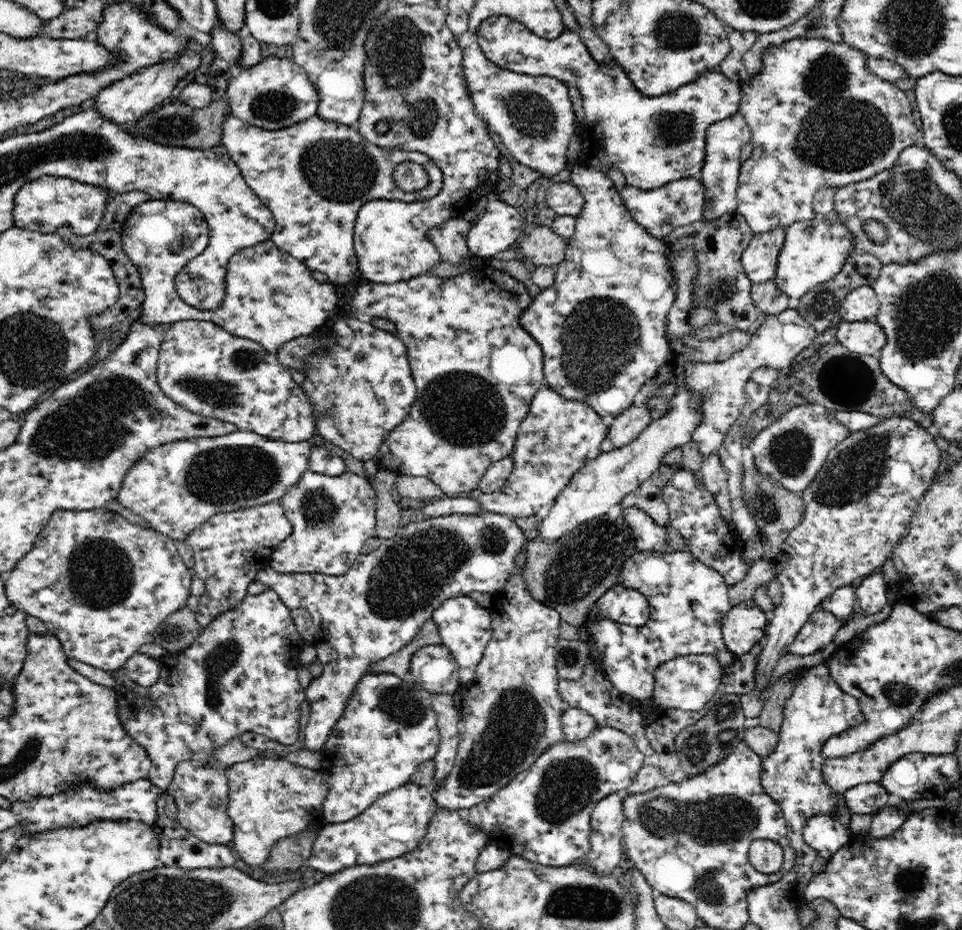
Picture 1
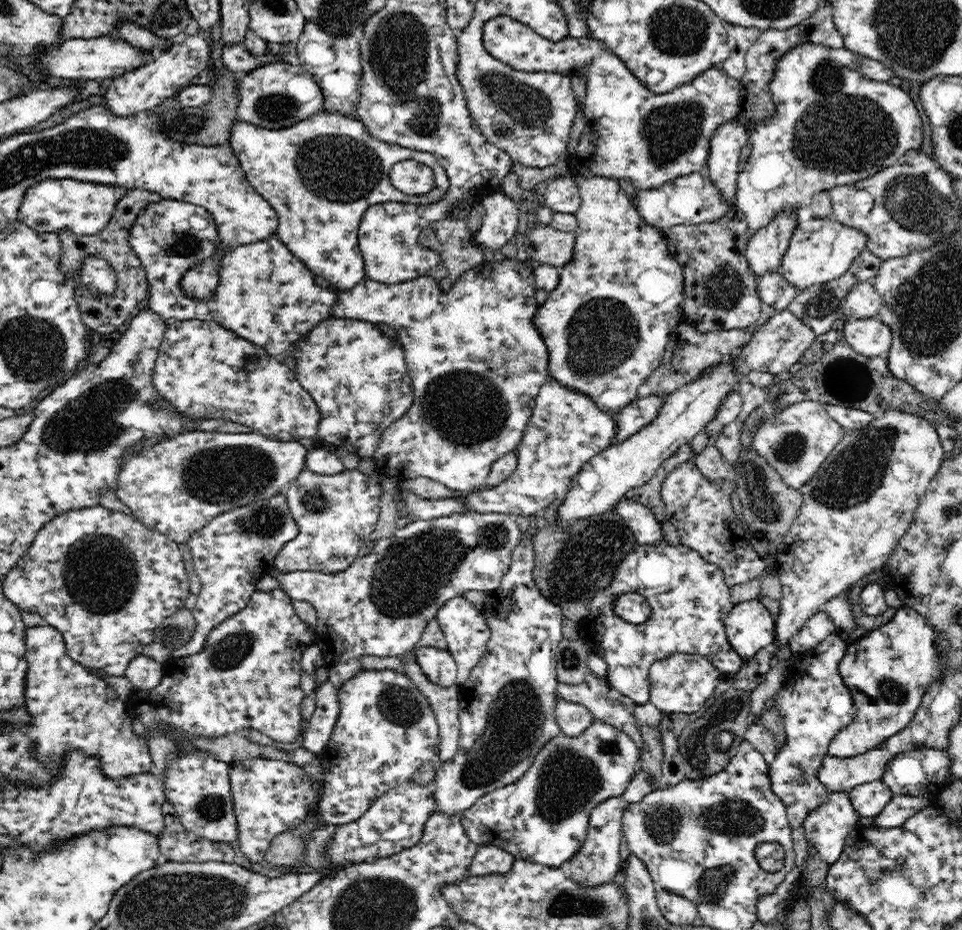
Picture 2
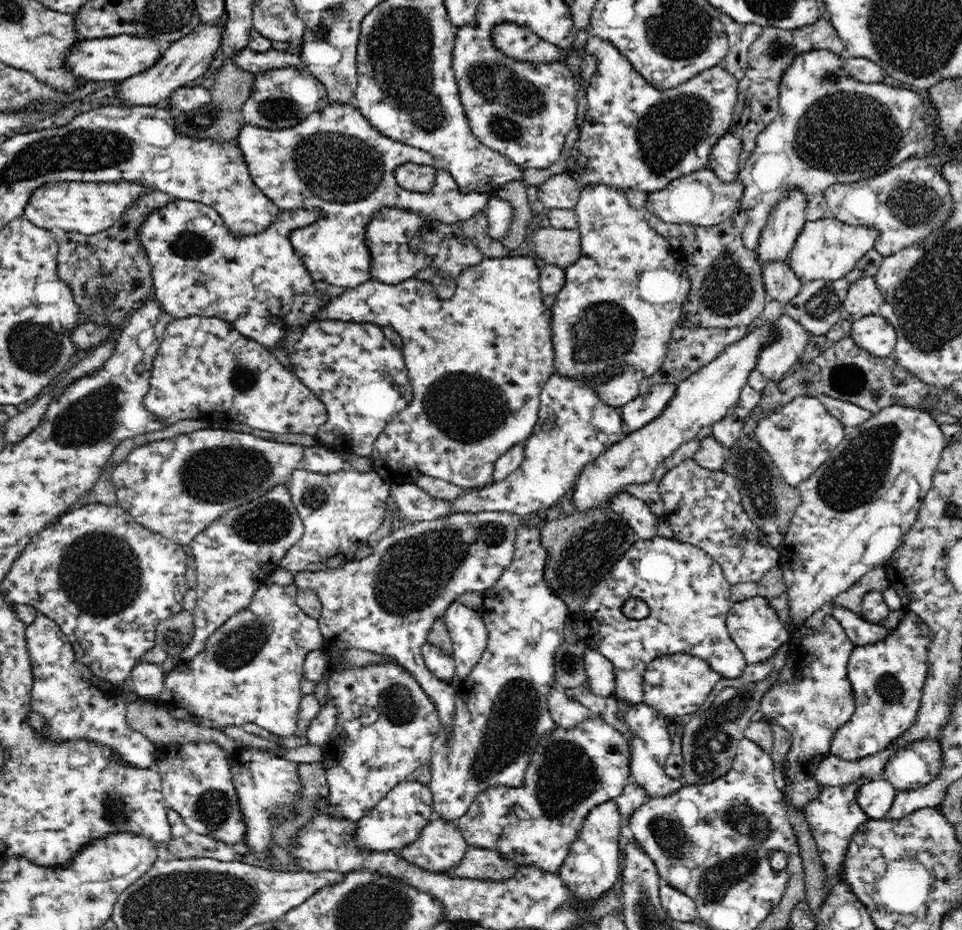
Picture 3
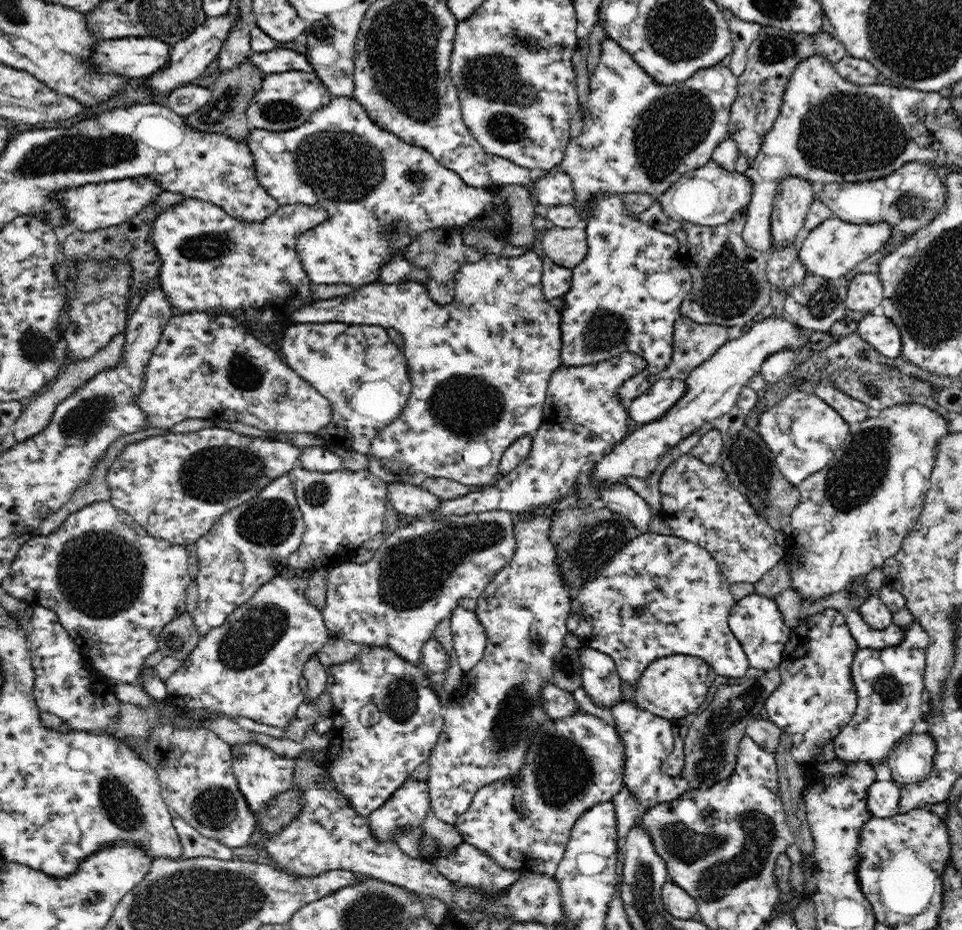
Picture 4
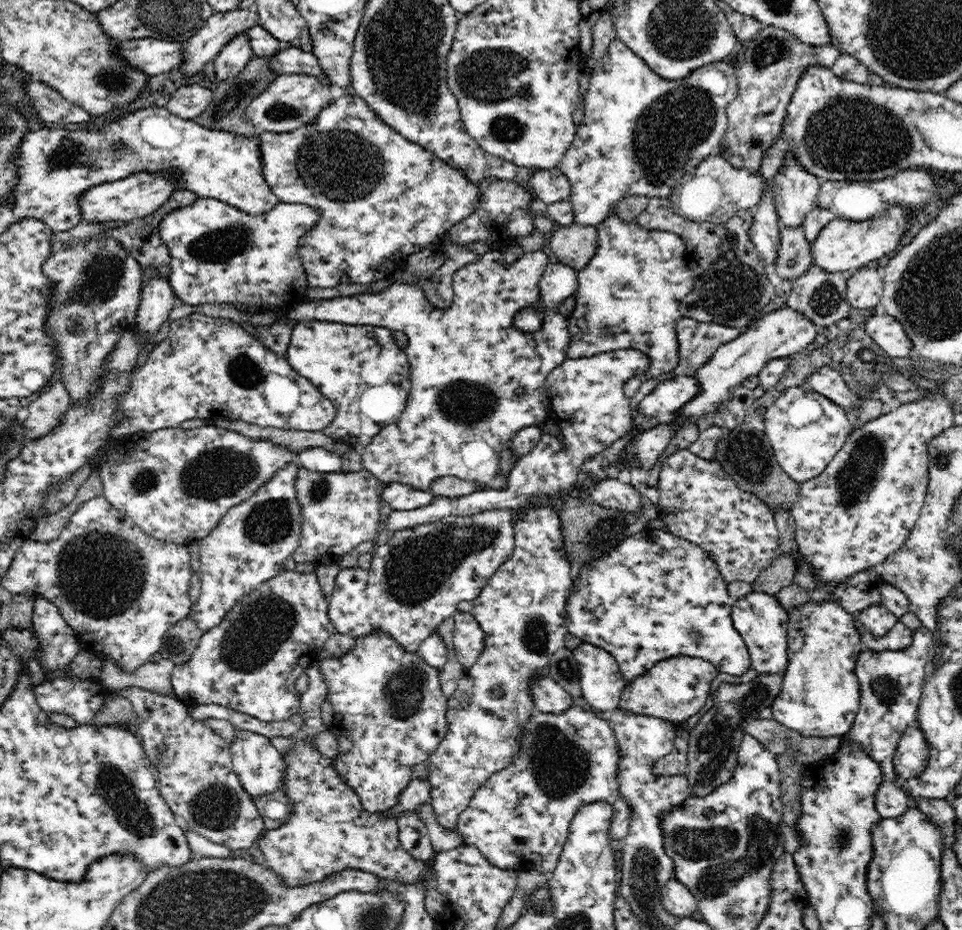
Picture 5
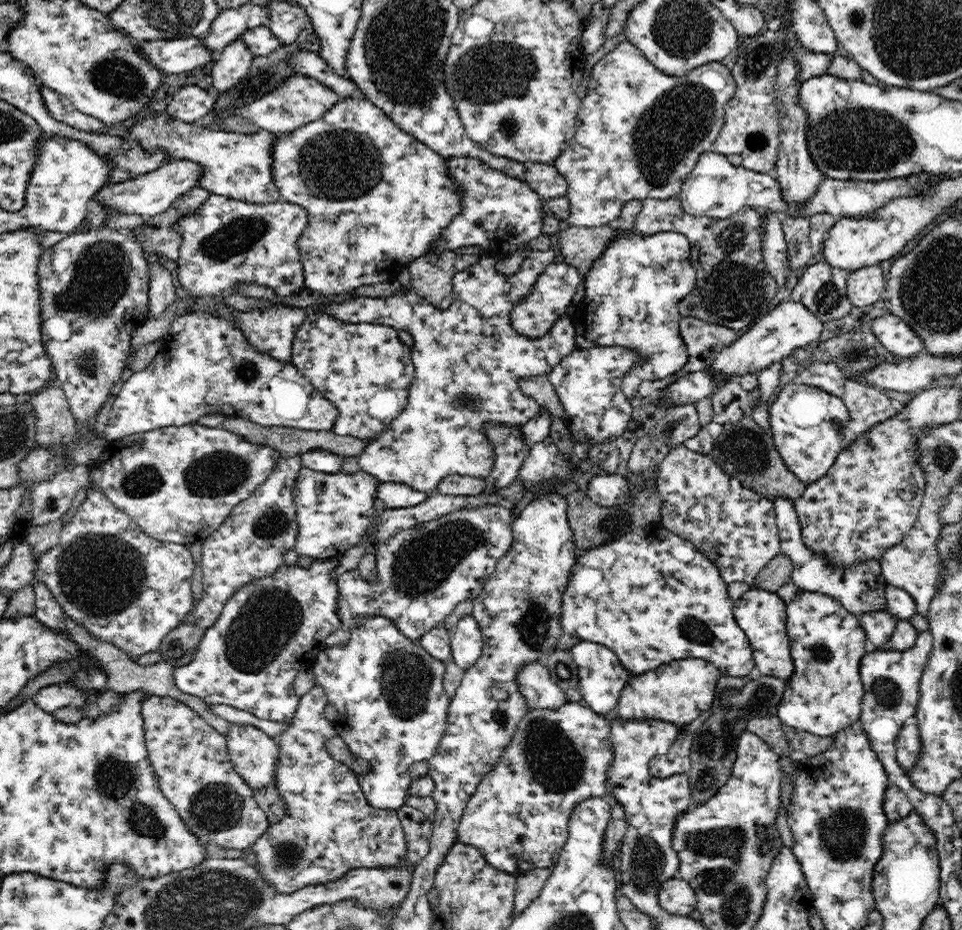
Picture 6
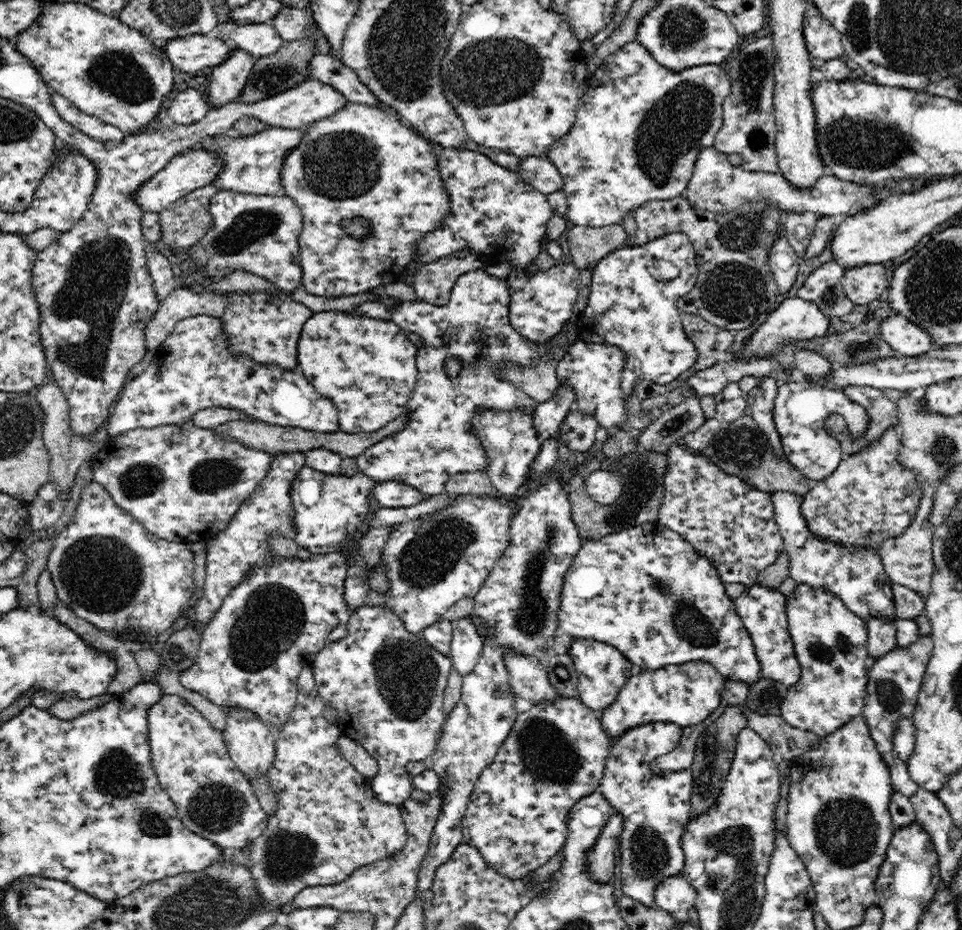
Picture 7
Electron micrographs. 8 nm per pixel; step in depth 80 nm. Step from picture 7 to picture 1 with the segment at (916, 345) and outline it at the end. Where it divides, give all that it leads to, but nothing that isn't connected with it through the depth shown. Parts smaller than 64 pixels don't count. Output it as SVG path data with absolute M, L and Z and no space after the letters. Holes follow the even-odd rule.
M842 320L836 330L836 340L852 352L878 356L887 344L887 335L876 320Z

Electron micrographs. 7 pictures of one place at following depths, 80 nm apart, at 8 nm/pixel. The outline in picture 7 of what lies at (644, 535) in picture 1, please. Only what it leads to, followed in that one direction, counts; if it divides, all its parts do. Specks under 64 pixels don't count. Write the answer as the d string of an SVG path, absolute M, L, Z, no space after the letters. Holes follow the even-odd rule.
M598 469L585 480L586 491L596 502L610 505L623 494L623 484L618 472Z

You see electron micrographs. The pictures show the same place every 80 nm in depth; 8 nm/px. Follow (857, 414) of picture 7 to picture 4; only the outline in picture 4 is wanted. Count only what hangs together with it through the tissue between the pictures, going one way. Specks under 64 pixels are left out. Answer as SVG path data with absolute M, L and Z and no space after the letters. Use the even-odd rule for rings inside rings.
M795 389L760 416L755 430L772 451L784 479L796 486L822 470L850 434L849 424L822 398Z

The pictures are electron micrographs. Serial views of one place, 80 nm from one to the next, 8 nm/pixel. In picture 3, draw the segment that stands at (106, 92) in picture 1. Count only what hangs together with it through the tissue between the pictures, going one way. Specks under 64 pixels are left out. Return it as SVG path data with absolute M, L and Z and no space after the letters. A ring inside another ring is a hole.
M217 22L200 24L193 31L175 40L159 58L156 65L146 73L138 74L124 81L116 82L118 102L120 106L155 106L162 99L169 99L172 92L186 87L192 81L200 78L214 60L214 53L219 50L223 30Z

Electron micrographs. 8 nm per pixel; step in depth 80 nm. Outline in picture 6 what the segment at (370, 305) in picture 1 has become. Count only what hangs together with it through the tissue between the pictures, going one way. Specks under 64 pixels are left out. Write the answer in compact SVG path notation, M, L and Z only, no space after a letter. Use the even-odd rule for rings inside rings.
M552 249L548 251L532 251L527 254L518 269L518 272L511 274L511 276L504 275L497 270L500 265L496 262L496 257L492 255L483 255L479 257L479 261L476 264L470 265L468 268L462 270L462 272L456 273L453 276L453 301L452 304L445 309L439 309L432 306L426 298L422 298L417 295L412 289L408 291L399 291L397 294L392 294L387 298L379 297L357 297L349 299L342 303L330 303L323 305L317 312L325 312L330 314L332 318L343 319L344 322L368 322L368 323L383 323L386 326L391 326L396 330L406 330L408 334L413 336L414 345L411 347L411 359L415 368L415 377L409 388L409 395L407 396L407 405L404 407L404 411L400 414L399 418L396 418L380 435L376 437L368 446L366 446L364 452L357 456L357 464L361 471L370 474L380 482L396 482L407 486L412 489L416 489L424 494L438 493L438 486L444 478L449 475L463 475L472 476L482 479L486 479L492 472L493 460L495 454L493 453L493 445L489 442L489 439L485 437L483 427L486 423L508 423L512 424L512 427L522 427L527 424L531 419L534 419L536 415L541 412L541 406L531 396L523 396L522 391L517 386L520 378L534 378L534 376L542 376L542 374L548 374L555 366L558 366L562 362L563 358L566 358L575 349L575 323L572 321L572 317L564 316L560 317L556 324L551 326L551 329L540 338L525 337L520 334L511 325L511 312L514 304L520 302L525 295L528 295L532 290L532 286L538 276L546 270L548 264L554 262L554 251Z

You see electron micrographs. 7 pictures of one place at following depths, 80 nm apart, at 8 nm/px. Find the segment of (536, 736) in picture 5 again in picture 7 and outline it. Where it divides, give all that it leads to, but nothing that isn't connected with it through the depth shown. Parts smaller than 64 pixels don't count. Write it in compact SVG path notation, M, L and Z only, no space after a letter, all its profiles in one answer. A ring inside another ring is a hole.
M558 696L521 707L512 732L476 780L460 823L463 842L476 847L490 868L516 882L546 864L554 854L563 850L572 806L590 792L599 792L611 745L608 733L600 726L600 713L579 699Z

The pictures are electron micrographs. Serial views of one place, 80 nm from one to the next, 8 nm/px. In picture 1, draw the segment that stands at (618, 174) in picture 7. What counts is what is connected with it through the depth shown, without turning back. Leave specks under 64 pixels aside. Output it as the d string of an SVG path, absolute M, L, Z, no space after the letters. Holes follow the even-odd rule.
M495 16L480 23L477 38L486 58L506 71L515 71L526 76L550 76L563 80L568 88L578 88L585 112L585 126L581 136L589 151L586 155L580 154L576 164L598 169L600 172L607 172L610 167L617 168L624 174L628 185L642 190L655 189L682 176L688 178L690 175L700 174L707 156L707 130L715 122L738 113L743 98L742 84L728 79L718 70L709 71L696 78L696 81L680 86L668 94L644 95L634 82L628 79L627 72L624 72L620 64L613 59L608 64L599 62L580 35L568 28L565 28L559 37L548 40L536 36L517 20L508 16Z

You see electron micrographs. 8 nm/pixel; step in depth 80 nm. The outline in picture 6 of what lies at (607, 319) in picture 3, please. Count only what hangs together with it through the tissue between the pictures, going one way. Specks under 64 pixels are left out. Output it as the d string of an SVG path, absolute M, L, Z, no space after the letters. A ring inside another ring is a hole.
M634 230L619 231L619 237L607 246L583 278L585 296L572 314L575 348L588 350L592 346L621 346L634 350L636 366L628 370L621 386L622 392L631 401L636 401L637 388L642 382L670 377L686 366L688 353L679 329L682 316L678 302L694 290L697 275L698 271L691 264L691 242L683 234L665 232L640 236Z

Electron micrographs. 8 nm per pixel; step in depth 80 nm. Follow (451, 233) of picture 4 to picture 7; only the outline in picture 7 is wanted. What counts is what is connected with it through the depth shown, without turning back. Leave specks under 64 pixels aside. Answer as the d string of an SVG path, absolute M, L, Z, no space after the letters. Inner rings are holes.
M475 254L466 255L464 258L443 256L434 262L416 267L413 289L417 298L444 306L449 302L451 290L461 274L485 266L483 259L476 258Z

